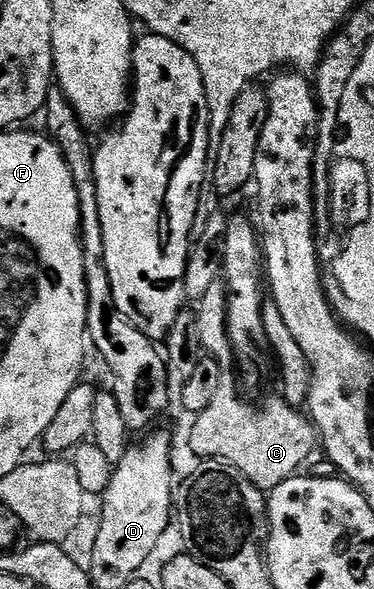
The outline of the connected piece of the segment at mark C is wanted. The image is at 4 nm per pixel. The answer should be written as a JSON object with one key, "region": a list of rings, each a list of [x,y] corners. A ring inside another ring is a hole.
{"region":[[[230,374],[225,375],[217,398],[197,415],[188,444],[197,459],[219,459],[232,464],[257,489],[271,492],[313,457],[318,433],[311,419],[290,407],[283,397],[274,396],[262,408],[254,408],[240,398],[238,390],[237,379],[235,382]]]}

